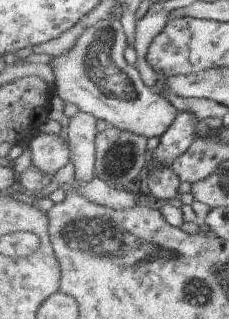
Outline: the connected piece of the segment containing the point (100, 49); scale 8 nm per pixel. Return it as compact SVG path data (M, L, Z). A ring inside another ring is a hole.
M121 16L102 19L99 23L86 29L77 40L75 47L54 58L51 65L57 71L57 94L64 103L77 104L80 111L90 113L99 120L104 120L114 127L149 139L162 138L181 115L181 111L166 97L156 94L144 80L141 70L131 65L127 59L127 40Z

